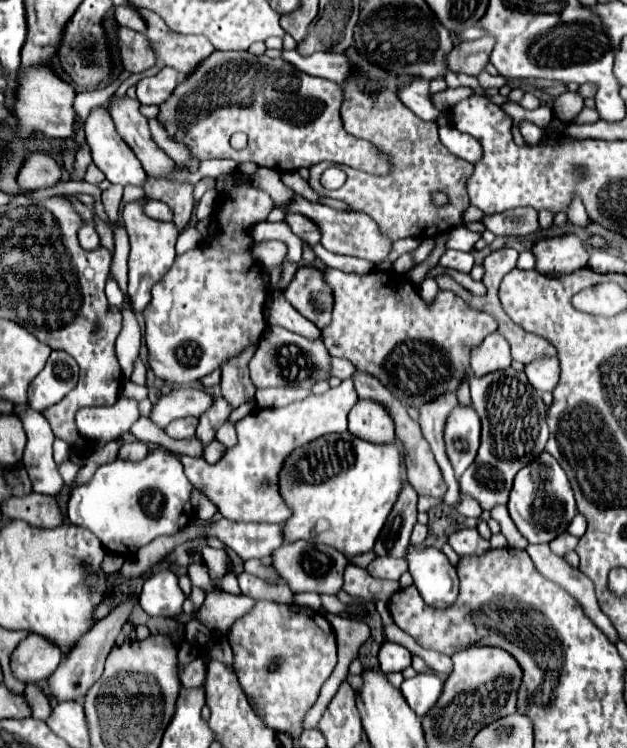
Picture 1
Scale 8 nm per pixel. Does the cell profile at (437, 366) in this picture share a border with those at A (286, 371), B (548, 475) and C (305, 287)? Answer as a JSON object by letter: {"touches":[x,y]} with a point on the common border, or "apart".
{"A":{"touches":[325,347]},"B":"apart","C":{"touches":[332,299]}}

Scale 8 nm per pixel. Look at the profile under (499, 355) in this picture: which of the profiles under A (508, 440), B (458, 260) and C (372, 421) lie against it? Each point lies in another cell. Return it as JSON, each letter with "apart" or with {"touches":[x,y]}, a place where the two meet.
{"A":{"touches":[491,372]},"B":"apart","C":"apart"}

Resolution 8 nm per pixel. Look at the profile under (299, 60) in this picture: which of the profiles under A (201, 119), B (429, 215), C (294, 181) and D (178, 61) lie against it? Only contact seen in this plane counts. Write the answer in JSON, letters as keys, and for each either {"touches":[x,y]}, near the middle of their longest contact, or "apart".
{"A":{"touches":[310,74]},"B":{"touches":[348,68]},"C":"apart","D":"apart"}

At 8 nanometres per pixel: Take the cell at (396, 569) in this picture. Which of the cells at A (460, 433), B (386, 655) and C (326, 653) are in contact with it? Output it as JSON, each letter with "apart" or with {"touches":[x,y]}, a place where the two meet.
{"A":"apart","B":"apart","C":"apart"}

